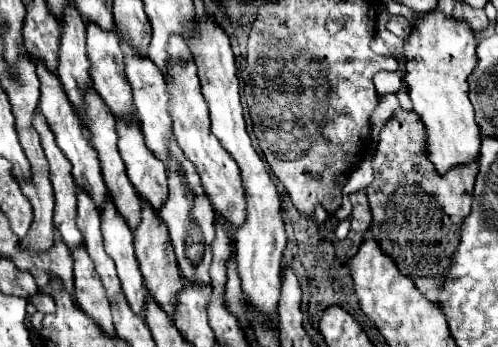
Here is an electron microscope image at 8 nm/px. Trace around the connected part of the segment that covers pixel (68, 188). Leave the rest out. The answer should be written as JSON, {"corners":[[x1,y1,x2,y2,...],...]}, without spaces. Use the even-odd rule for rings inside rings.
{"corners":[[42,112,34,114,34,128,40,134,42,148,50,164,50,182,56,198,54,226,60,230,70,250,78,248,82,246,82,234,76,228,76,186,72,178,72,164,58,148,52,130,46,124,46,118,42,118]]}

